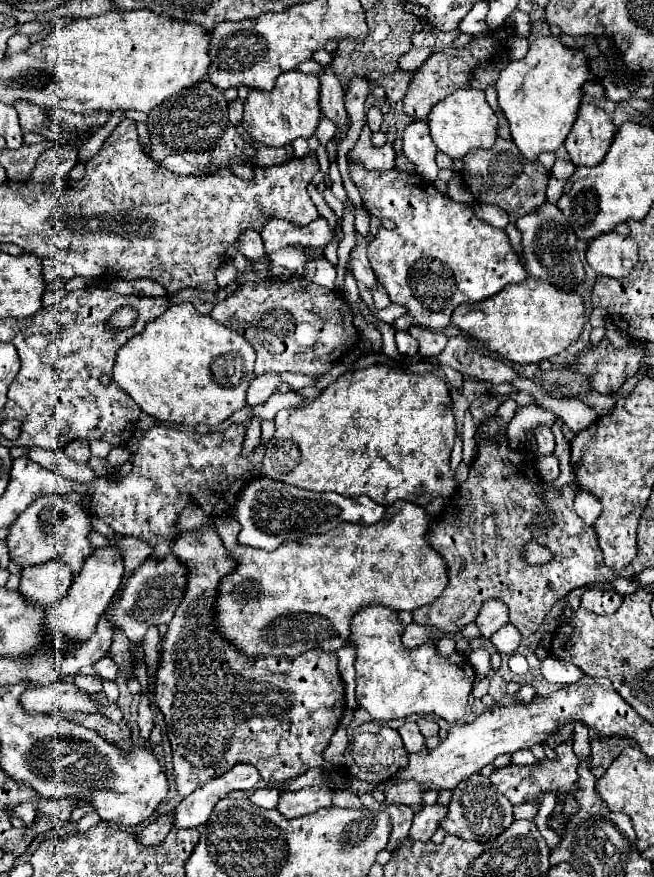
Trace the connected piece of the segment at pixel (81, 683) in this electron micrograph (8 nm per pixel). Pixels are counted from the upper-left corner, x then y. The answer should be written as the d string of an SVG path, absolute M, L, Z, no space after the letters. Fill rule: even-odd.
M76 675L74 683L78 685L78 689L88 691L88 693L100 693L102 691L102 679L96 675Z

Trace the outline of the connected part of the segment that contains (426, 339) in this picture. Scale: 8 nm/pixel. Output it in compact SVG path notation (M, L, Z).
M412 325L408 329L408 333L420 343L420 355L426 355L426 357L436 357L446 347L446 343L448 343L446 335L430 331L430 329L416 327L416 325Z

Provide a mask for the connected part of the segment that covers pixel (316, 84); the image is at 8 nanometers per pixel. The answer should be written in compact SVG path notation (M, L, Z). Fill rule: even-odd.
M286 71L278 77L276 87L268 91L250 89L244 101L244 119L242 127L250 135L252 141L260 141L266 147L284 147L298 137L308 139L320 121L320 105L318 105L320 81L316 75L306 75L302 71Z

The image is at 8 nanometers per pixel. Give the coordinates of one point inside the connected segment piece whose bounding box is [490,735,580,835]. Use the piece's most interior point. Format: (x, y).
(527, 783)

